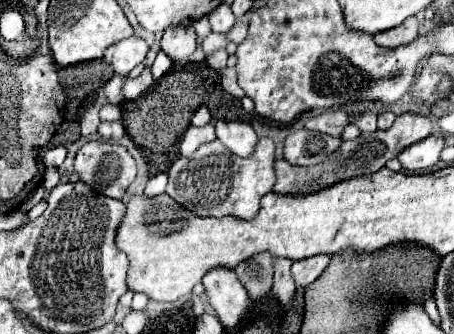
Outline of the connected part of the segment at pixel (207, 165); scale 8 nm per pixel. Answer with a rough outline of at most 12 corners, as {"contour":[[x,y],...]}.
{"contour":[[220,141],[168,169],[166,193],[200,217],[252,219],[276,181],[274,141]]}

